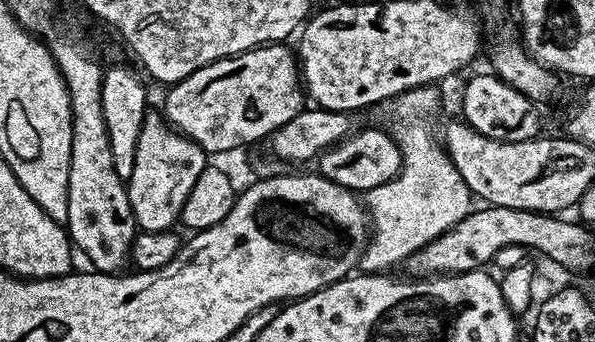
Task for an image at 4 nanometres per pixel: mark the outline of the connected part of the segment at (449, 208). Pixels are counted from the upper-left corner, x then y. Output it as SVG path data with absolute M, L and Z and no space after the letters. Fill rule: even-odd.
M420 85L385 102L384 110L390 116L388 132L400 147L402 169L388 183L364 194L372 232L357 263L362 273L382 273L391 270L388 268L392 265L399 266L418 249L460 223L472 210L470 188L460 179L460 171L456 171L435 130L433 133L426 122L426 113L438 109L436 90L434 85Z

